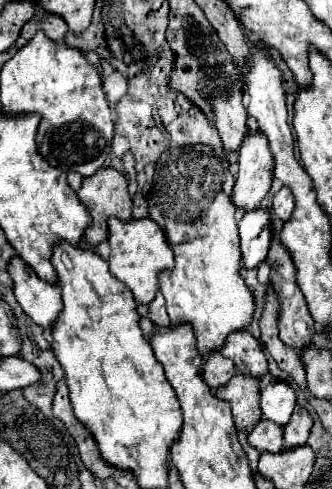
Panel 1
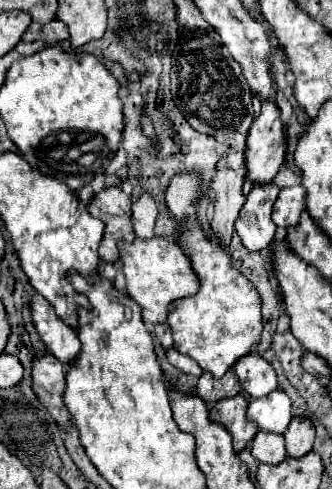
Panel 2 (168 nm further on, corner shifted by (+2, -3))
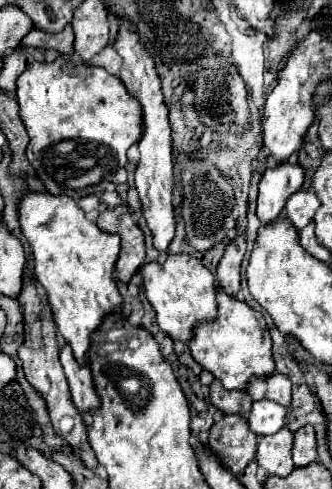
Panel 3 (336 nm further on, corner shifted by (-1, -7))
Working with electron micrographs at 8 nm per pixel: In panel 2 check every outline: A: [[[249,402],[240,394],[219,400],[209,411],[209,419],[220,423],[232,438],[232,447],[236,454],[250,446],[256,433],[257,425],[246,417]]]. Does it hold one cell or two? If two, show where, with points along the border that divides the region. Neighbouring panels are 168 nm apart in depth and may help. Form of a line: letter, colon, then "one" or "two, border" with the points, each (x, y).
A: one

